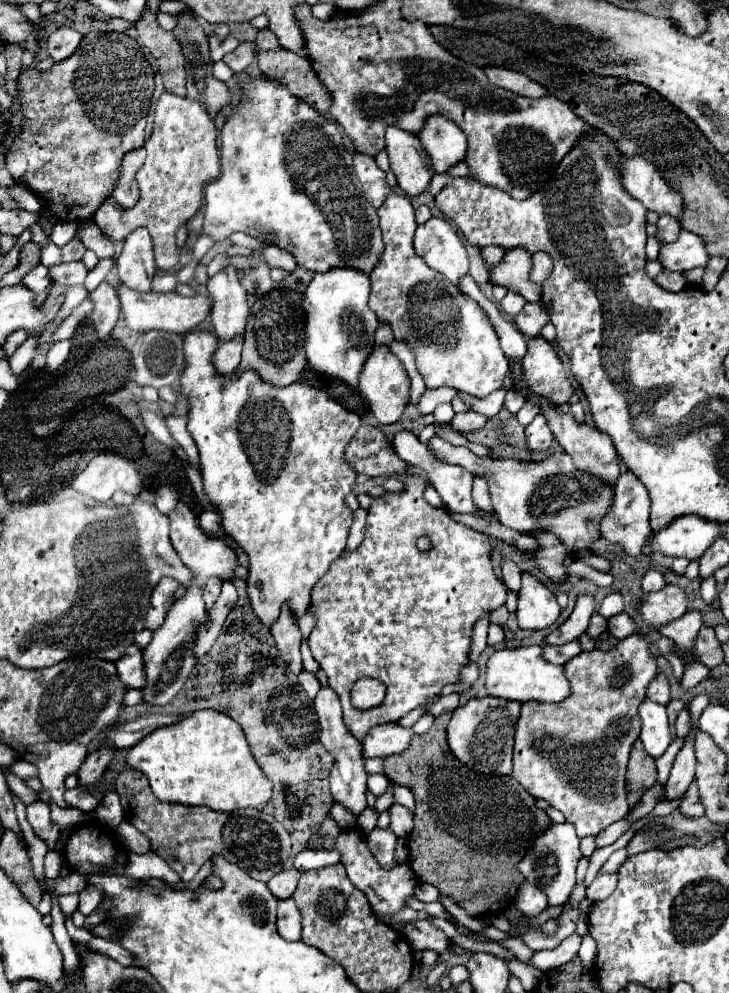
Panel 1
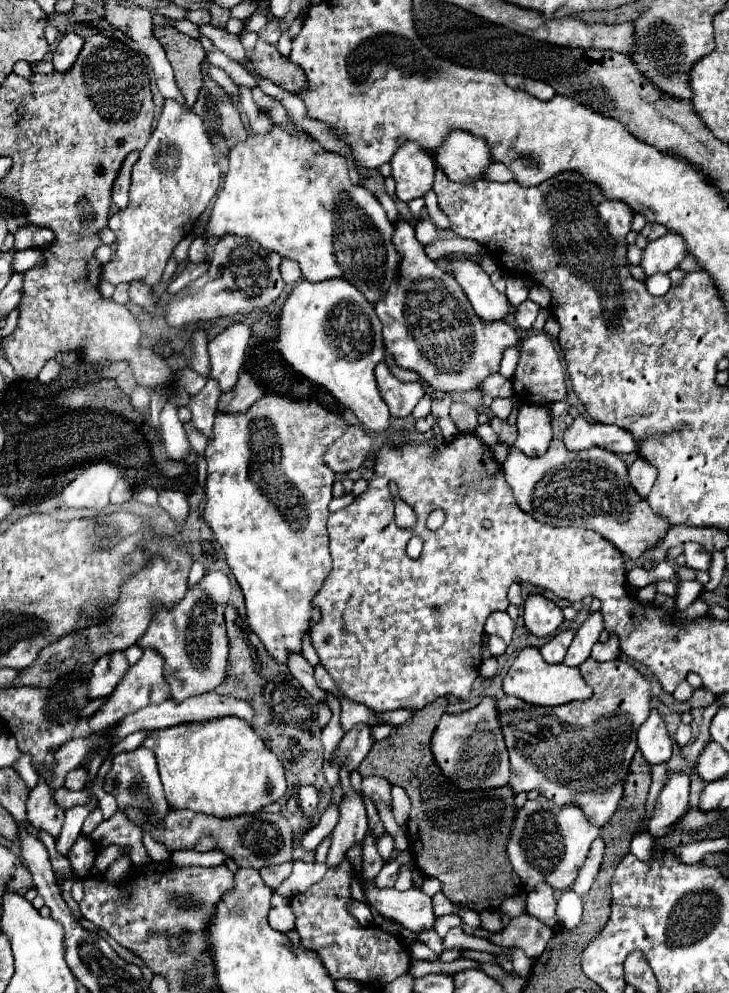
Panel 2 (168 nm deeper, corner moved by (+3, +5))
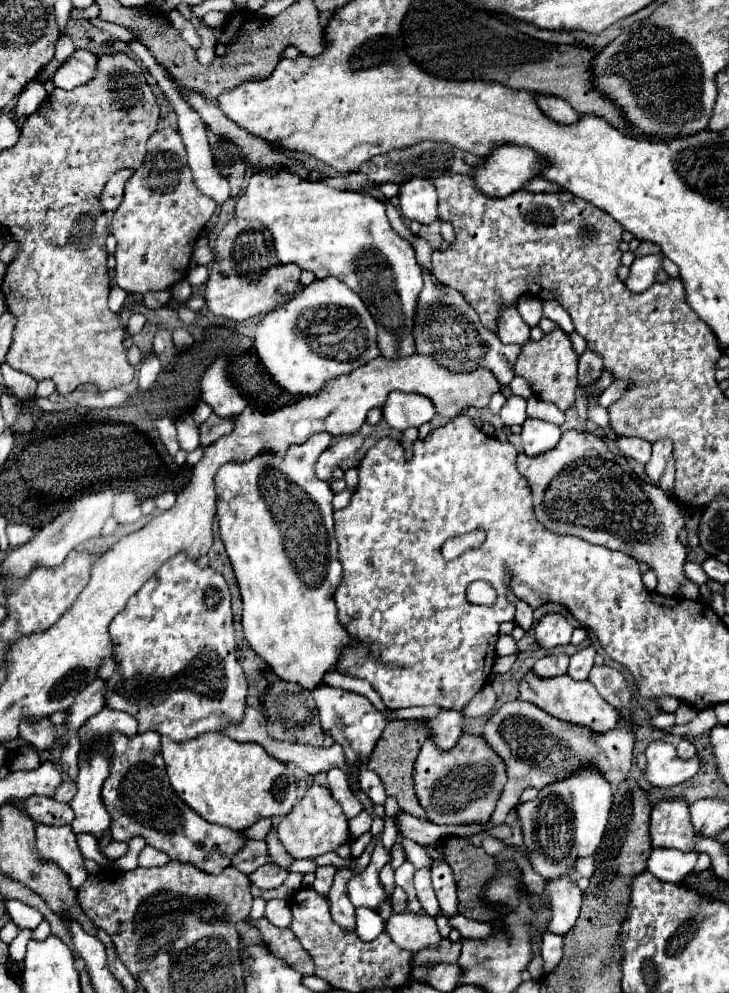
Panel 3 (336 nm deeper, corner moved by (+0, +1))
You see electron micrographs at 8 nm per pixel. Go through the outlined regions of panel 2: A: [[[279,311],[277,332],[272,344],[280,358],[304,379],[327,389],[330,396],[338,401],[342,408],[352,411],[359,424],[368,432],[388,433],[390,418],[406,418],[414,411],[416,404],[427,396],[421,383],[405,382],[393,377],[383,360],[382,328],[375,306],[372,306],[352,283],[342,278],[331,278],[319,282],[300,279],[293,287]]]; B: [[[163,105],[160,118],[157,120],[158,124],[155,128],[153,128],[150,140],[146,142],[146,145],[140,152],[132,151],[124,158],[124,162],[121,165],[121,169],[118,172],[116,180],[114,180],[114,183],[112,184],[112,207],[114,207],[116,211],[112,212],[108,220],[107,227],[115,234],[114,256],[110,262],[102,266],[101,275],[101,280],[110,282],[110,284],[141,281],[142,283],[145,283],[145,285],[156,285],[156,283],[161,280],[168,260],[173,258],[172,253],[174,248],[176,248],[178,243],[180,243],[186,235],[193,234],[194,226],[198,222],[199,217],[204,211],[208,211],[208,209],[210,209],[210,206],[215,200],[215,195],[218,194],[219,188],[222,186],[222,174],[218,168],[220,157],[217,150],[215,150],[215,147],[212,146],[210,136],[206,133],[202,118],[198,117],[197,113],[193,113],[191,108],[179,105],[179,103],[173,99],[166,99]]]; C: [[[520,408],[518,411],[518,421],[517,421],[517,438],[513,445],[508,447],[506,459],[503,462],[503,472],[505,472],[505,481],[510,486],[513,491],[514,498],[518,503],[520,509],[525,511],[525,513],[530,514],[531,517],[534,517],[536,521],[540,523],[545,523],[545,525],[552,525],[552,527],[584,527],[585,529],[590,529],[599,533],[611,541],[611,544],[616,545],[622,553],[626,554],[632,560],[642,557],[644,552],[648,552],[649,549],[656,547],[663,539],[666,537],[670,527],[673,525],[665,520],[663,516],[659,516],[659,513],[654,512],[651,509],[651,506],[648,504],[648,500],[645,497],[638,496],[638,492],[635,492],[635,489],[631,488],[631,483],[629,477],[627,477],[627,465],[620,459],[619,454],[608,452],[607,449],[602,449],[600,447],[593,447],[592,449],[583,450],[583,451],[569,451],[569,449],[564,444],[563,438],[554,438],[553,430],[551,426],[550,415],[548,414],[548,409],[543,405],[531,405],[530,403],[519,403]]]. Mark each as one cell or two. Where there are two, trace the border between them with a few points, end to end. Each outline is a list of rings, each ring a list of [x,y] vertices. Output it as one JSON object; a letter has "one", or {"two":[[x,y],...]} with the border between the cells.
{"A":{"two":[[382,359],[375,366],[374,375],[379,395],[385,402],[391,417]]},"B":{"two":[[139,152],[131,168],[127,205],[116,210]]},"C":{"two":[[553,437],[549,442],[548,448],[542,454],[535,456],[529,456],[512,445]]}}

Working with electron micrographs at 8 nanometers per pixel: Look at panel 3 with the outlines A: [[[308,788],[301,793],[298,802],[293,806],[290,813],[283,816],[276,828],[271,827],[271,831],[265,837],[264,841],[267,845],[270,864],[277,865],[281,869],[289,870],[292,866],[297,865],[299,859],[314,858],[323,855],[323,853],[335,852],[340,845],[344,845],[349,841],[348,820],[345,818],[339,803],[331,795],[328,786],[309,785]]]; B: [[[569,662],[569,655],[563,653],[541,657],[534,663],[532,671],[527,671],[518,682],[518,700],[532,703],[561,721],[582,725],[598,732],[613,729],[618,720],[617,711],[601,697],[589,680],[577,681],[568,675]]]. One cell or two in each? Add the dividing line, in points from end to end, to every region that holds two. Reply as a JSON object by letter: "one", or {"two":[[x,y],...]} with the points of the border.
{"A":{"two":[[276,828],[276,835],[283,847],[296,861]]},"B":{"two":[[532,669],[538,676],[567,674]]}}

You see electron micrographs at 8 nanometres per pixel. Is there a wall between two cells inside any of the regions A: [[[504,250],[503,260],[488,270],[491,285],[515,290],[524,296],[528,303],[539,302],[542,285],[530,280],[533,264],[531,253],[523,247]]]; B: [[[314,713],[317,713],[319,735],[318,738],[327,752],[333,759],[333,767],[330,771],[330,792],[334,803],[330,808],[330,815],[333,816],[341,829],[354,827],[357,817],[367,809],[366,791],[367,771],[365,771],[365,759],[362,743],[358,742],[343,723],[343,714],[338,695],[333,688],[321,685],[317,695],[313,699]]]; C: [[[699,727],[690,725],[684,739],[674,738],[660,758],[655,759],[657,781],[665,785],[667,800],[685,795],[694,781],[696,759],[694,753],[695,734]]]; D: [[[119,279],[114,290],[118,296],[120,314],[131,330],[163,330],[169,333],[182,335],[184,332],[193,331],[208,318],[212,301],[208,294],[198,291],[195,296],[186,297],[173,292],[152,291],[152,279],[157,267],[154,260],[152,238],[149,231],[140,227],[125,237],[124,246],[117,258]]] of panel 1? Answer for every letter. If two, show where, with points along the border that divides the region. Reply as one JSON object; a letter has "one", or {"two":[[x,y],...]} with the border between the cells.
{"A":"one","B":{"two":[[334,801],[338,801],[357,816]]},"C":{"two":[[684,739],[674,755],[665,784]]},"D":{"two":[[117,282],[119,281],[129,288],[139,291],[151,291]]}}

